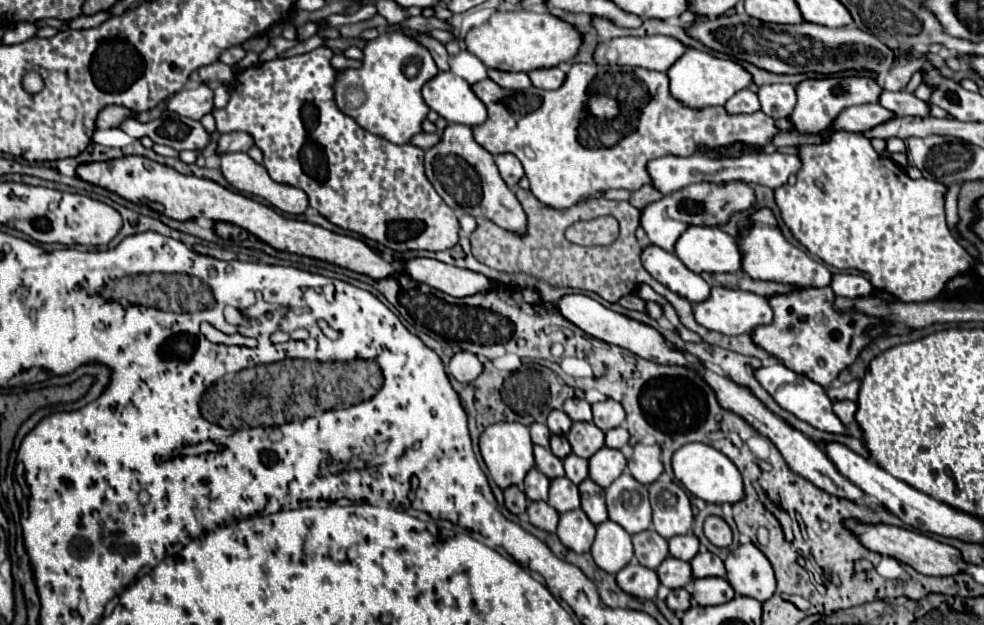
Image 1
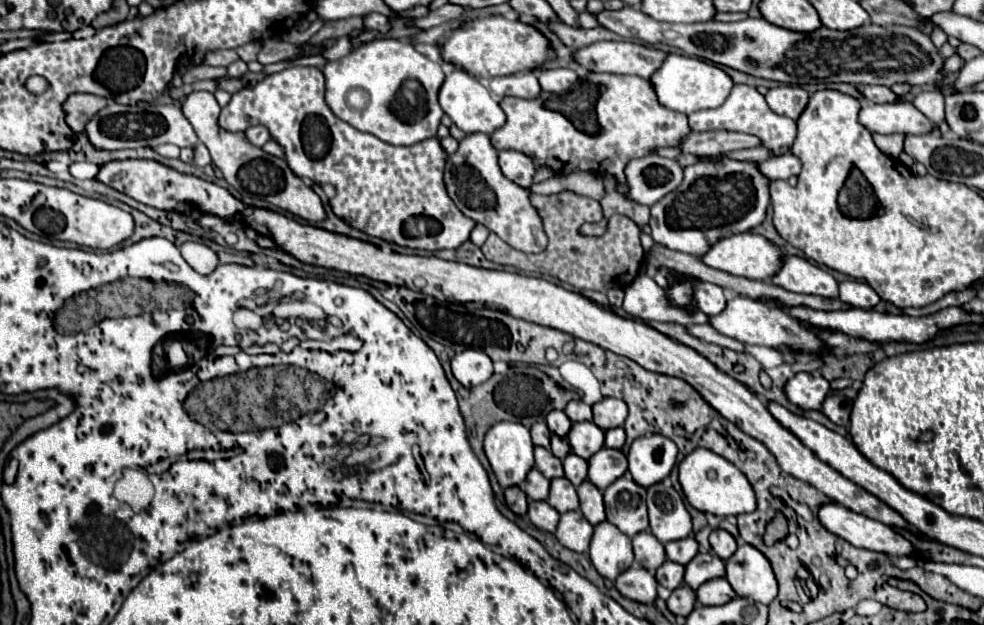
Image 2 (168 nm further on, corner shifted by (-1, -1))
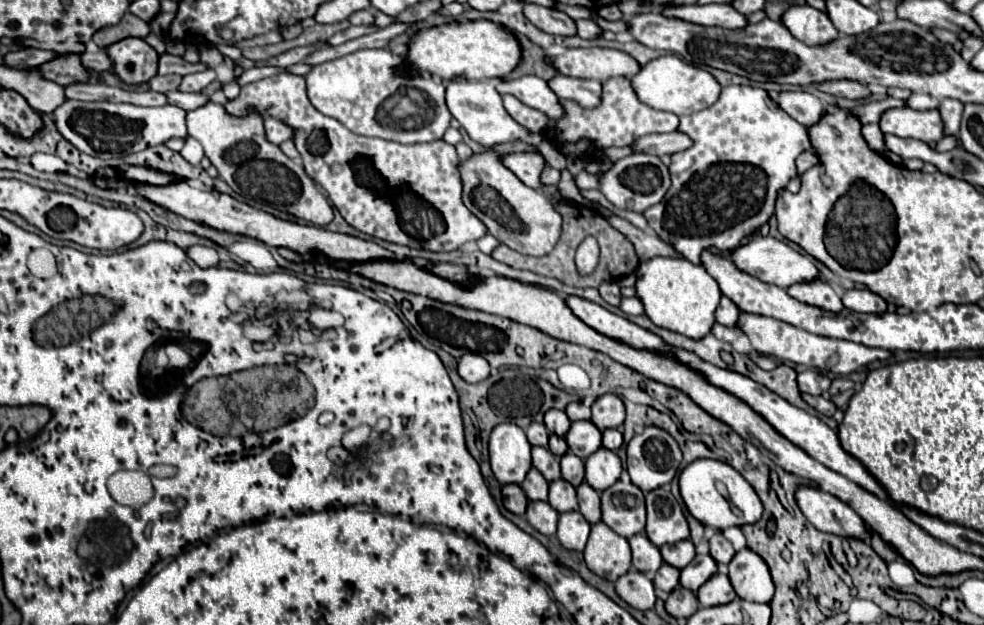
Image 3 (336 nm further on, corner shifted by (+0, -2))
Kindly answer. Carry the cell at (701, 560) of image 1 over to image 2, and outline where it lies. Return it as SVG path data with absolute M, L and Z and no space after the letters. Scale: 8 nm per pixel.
M708 552L708 554L696 554L688 564L686 564L686 572L684 572L684 582L696 590L700 584L712 580L712 578L720 578L724 576L726 570L724 570L724 562Z

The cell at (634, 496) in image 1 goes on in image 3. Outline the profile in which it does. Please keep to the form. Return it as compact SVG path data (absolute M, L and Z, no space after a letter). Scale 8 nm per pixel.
M625 473L615 485L601 493L603 523L621 537L633 537L645 529L645 497Z

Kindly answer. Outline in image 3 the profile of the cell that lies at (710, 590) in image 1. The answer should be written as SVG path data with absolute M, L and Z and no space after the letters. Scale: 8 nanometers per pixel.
M715 573L715 577L711 577L711 581L707 581L707 585L699 587L699 603L701 607L715 607L715 605L723 605L729 603L737 597L737 593L733 591L729 577L723 573Z

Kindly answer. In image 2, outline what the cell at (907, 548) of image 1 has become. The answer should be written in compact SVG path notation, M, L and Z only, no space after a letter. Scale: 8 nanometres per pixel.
M836 502L822 504L818 508L818 520L820 520L820 524L826 530L830 530L832 534L844 538L846 542L850 542L856 548L874 550L874 552L882 552L882 554L888 554L888 556L910 556L910 558L916 558L916 554L912 550L912 544L908 540L904 540L900 534L896 534L890 526L886 526L882 522L876 522L872 518L866 518L862 514L856 514L850 508L844 508L844 506L836 504Z

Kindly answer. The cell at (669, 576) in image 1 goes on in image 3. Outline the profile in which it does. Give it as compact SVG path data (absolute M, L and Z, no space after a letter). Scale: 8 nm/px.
M663 563L663 565L659 567L659 571L657 571L653 583L655 583L655 587L659 587L659 589L671 593L671 591L679 585L679 569L675 569L675 567Z

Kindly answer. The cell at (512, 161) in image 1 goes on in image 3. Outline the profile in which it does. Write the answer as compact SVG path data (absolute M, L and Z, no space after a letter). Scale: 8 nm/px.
M509 153L503 157L503 165L513 171L525 185L539 189L539 175L543 171L545 159L535 153Z

